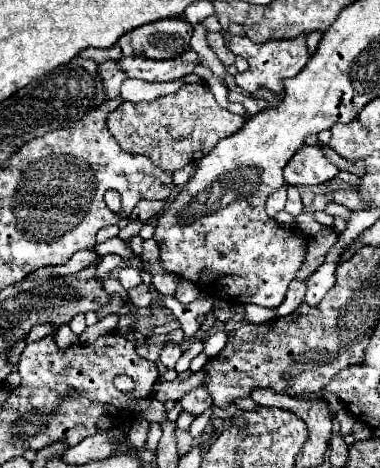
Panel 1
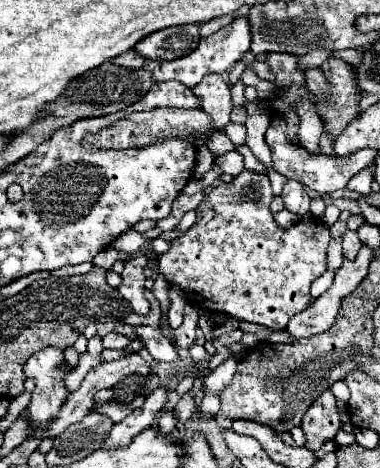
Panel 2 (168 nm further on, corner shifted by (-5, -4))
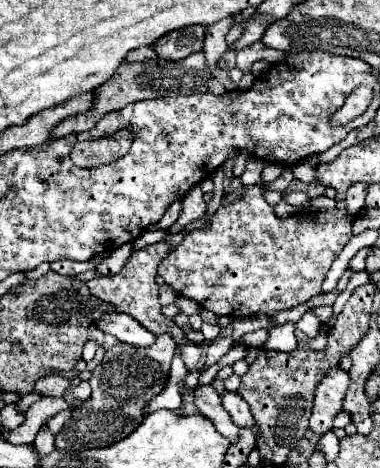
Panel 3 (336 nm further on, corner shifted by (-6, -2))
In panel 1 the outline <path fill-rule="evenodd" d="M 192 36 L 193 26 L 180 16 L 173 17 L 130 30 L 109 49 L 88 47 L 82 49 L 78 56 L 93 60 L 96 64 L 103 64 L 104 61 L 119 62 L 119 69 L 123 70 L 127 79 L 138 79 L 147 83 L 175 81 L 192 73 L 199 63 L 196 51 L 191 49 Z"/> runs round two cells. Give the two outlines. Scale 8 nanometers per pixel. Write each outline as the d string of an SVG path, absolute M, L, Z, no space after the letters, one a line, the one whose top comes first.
M173 17L153 22L151 25L143 25L138 29L130 30L123 34L118 41L109 49L99 49L88 47L81 50L79 58L93 60L96 64L103 64L104 61L119 62L122 58L129 56L143 56L152 60L171 60L182 56L191 49L191 38L193 36L193 26L185 19Z
M189 49L182 56L171 60L152 60L143 56L129 56L119 60L119 69L127 79L143 80L147 83L169 82L192 73L199 63L195 50Z

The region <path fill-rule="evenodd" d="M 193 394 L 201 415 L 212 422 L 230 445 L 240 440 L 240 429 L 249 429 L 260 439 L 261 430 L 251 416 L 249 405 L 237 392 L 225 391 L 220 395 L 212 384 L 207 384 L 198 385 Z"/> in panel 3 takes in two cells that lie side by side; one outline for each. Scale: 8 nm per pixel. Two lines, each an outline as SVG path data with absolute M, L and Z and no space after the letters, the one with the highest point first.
M212 384L198 385L194 389L195 406L198 407L201 415L206 416L217 432L225 436L231 444L236 444L240 440L240 428L232 423L231 416L222 406L221 395Z
M225 391L221 395L222 406L231 416L233 424L240 429L249 429L255 434L256 439L260 439L261 430L255 424L253 417L251 416L251 410L247 402L244 401L237 392Z

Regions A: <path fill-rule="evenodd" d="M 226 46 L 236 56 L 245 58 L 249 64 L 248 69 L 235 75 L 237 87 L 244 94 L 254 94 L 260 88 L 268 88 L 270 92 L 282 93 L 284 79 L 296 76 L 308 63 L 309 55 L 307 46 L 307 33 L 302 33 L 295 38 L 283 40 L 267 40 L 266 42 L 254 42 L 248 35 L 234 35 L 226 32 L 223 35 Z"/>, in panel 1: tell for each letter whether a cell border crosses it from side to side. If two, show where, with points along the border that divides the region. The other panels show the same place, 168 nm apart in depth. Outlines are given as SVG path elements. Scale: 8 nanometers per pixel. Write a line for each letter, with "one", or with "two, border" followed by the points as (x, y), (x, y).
A: one

